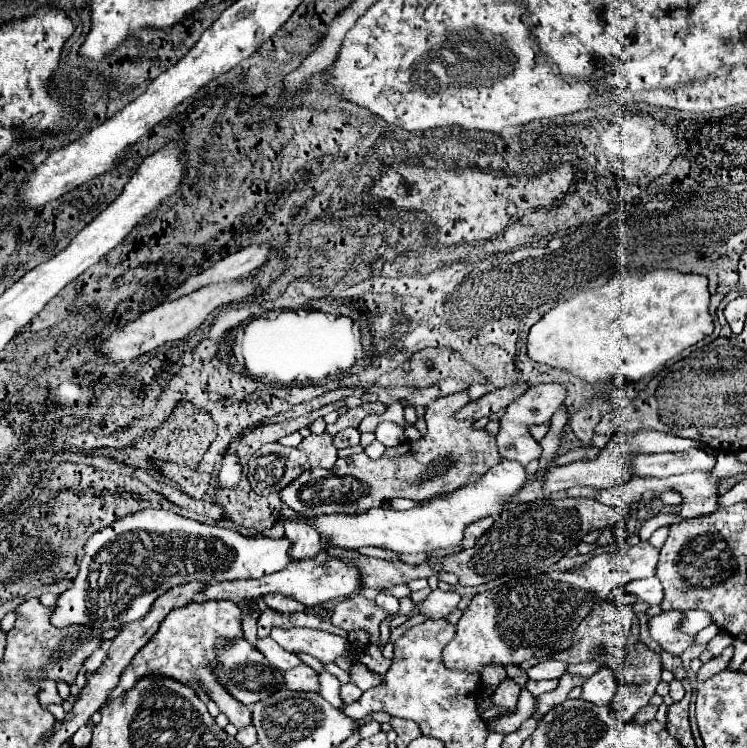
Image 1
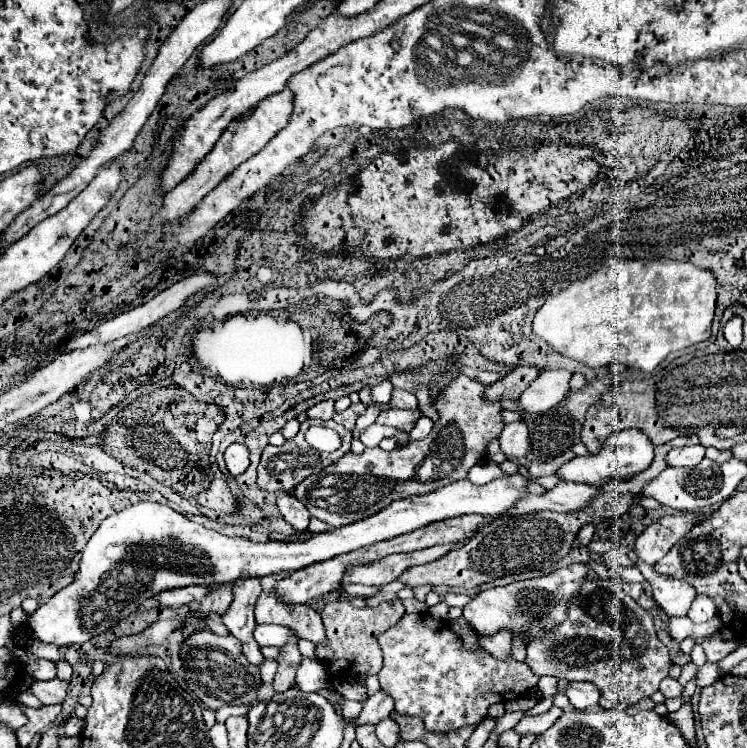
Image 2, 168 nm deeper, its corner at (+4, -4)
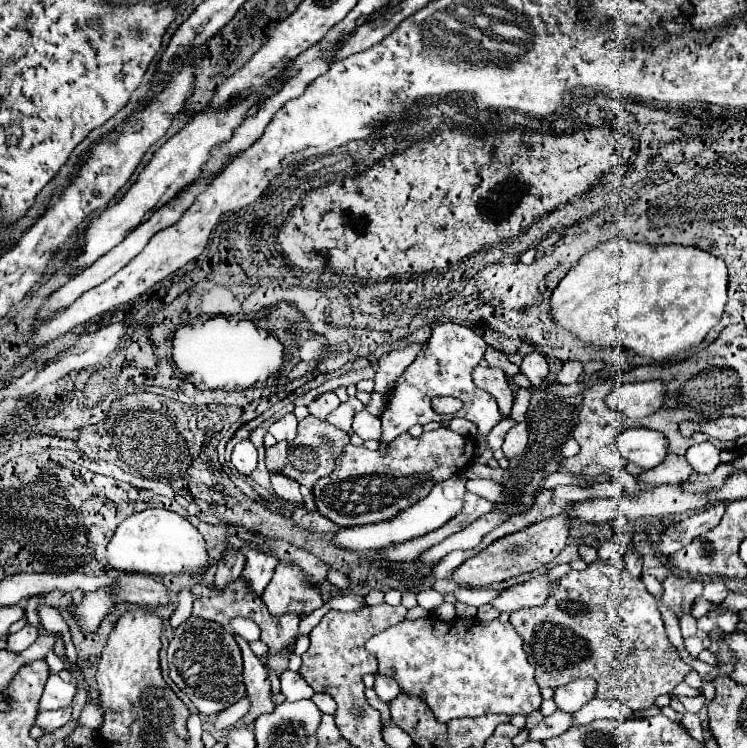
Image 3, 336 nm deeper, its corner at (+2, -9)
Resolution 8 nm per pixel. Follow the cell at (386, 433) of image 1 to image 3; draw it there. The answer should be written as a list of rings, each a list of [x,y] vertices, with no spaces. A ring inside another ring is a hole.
[[[453,321],[439,323],[433,329],[429,343],[419,351],[415,361],[405,369],[405,373],[397,381],[397,387],[391,393],[391,399],[385,407],[385,411],[381,413],[381,423],[383,423],[383,437],[381,439],[393,441],[401,433],[407,433],[413,425],[425,425],[431,421],[445,421],[445,419],[453,419],[453,417],[463,417],[463,419],[473,421],[479,427],[479,433],[475,436],[476,454],[473,461],[487,463],[493,457],[493,453],[485,445],[485,435],[491,431],[493,425],[497,425],[501,421],[501,413],[499,413],[493,397],[489,397],[489,393],[477,389],[471,379],[471,371],[483,359],[485,351],[487,351],[485,341],[471,327],[459,325]],[[439,395],[457,397],[457,399],[461,399],[463,407],[455,415],[439,415],[431,407],[431,399],[439,397]]]

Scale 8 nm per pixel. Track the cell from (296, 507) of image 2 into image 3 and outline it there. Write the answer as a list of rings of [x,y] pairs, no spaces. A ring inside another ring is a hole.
[[[271,475],[271,485],[273,485],[273,491],[277,493],[277,497],[281,497],[283,501],[295,503],[297,507],[303,507],[303,495],[299,491],[297,481],[281,477],[281,475]]]

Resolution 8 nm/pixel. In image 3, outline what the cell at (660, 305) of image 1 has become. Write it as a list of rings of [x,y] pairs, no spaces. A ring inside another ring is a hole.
[[[615,237],[581,257],[581,261],[563,277],[551,295],[549,317],[553,323],[573,333],[585,347],[609,349],[621,345],[639,357],[663,365],[685,351],[703,343],[707,333],[721,321],[727,303],[727,267],[721,259],[681,245],[643,245]]]

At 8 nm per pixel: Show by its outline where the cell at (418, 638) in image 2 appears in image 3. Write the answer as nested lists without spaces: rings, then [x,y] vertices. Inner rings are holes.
[[[437,617],[423,619],[405,619],[383,633],[371,637],[365,645],[371,653],[375,653],[379,661],[379,673],[391,675],[405,695],[415,695],[433,711],[439,723],[449,723],[459,717],[481,717],[487,713],[505,713],[505,715],[529,715],[541,705],[541,691],[535,683],[535,669],[529,665],[523,641],[511,623],[503,625],[497,619],[479,625],[479,621],[469,619],[453,619],[449,623],[439,621]]]

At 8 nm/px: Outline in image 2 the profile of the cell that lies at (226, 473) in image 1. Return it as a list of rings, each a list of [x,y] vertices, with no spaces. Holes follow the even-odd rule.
[[[235,442],[231,444],[227,450],[225,450],[225,464],[227,464],[227,472],[231,476],[239,476],[247,470],[249,466],[249,448],[241,442]]]

